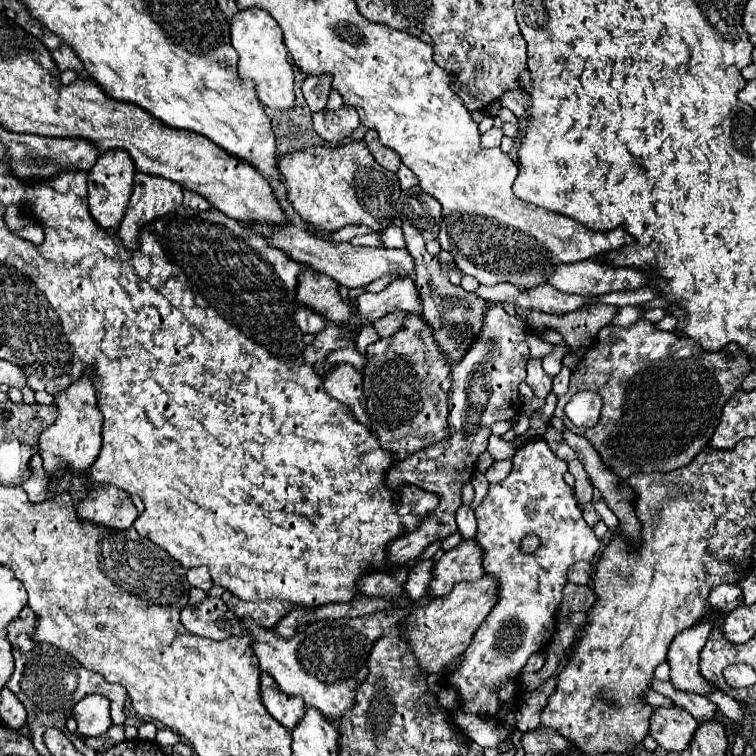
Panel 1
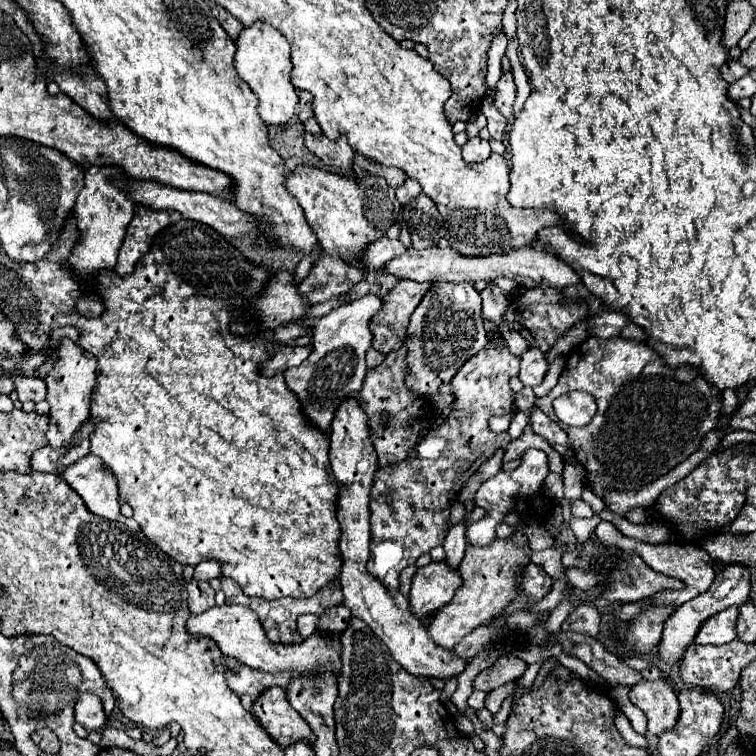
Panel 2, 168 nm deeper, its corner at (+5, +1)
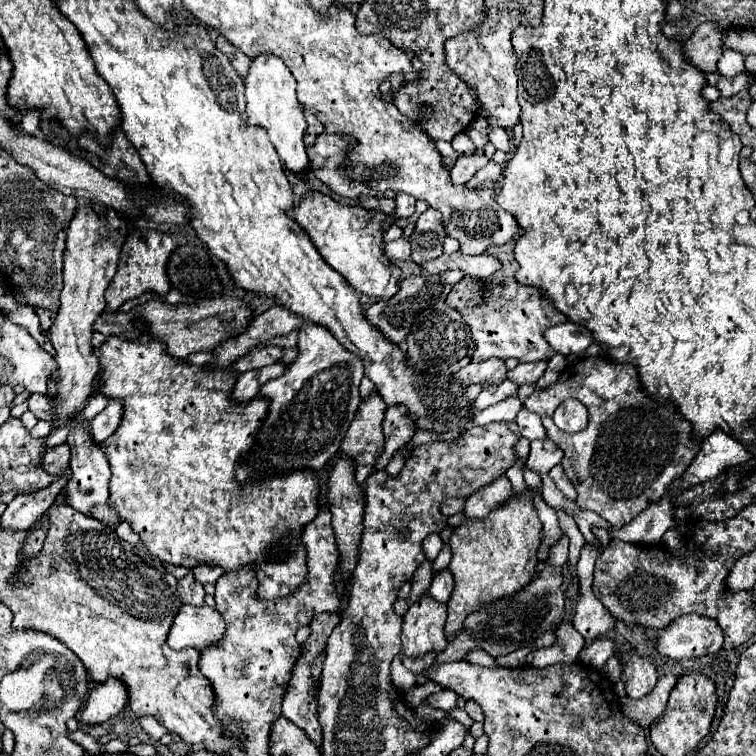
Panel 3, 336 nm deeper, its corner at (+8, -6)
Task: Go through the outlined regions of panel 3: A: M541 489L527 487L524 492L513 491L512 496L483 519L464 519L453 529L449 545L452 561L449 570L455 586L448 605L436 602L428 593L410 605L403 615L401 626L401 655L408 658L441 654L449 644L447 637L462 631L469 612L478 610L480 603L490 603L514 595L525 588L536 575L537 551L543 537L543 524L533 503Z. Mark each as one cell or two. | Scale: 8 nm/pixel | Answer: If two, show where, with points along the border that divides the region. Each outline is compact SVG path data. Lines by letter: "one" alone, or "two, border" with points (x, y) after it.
A: two, border (447, 605), (443, 626), (443, 632), (446, 637)

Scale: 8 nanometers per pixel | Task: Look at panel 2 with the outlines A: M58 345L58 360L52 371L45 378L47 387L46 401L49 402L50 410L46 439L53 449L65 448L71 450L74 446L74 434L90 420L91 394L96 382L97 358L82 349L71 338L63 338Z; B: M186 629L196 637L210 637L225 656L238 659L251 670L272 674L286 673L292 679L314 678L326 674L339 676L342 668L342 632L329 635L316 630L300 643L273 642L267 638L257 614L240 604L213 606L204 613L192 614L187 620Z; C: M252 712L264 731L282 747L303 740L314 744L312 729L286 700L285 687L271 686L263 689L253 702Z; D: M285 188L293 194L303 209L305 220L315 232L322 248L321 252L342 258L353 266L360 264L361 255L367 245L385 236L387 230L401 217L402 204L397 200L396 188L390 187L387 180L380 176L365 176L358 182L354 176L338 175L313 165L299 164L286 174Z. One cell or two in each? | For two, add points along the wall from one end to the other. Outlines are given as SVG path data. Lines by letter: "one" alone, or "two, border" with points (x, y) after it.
A: one
B: one
C: one
D: one

